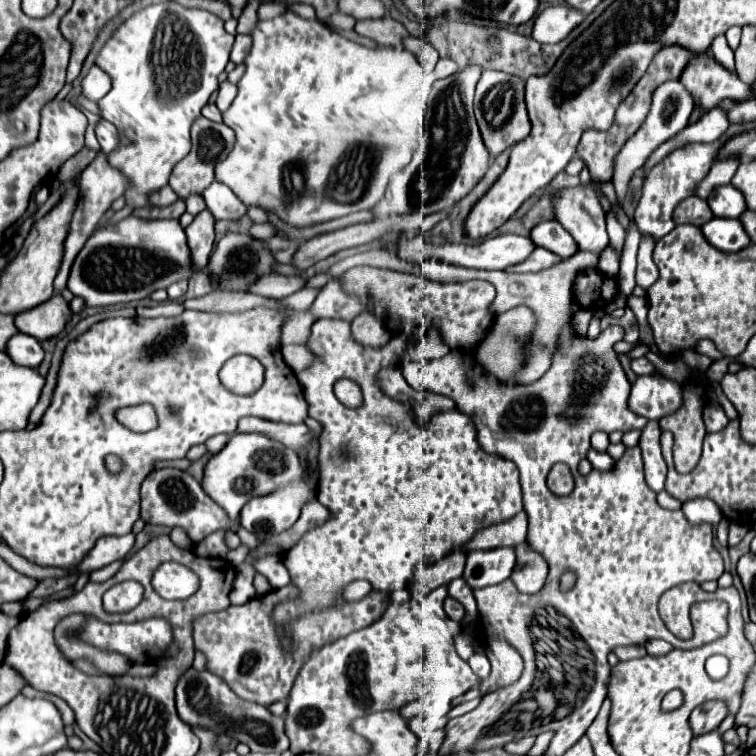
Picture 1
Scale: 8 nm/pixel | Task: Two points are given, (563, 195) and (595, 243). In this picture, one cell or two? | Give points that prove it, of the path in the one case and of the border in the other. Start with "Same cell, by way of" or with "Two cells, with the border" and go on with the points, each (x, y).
Same cell, by way of (579, 216)

